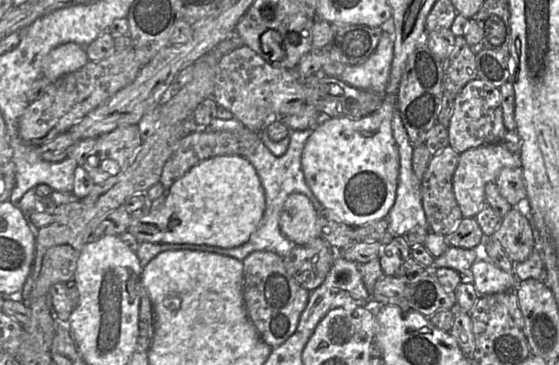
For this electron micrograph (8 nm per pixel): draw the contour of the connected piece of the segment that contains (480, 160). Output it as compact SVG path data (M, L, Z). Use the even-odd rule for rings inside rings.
M491 143L471 148L459 155L458 165L453 175L453 191L463 218L475 218L485 200L485 187L494 183L500 171L505 167L520 167L518 153L513 153L500 143Z

